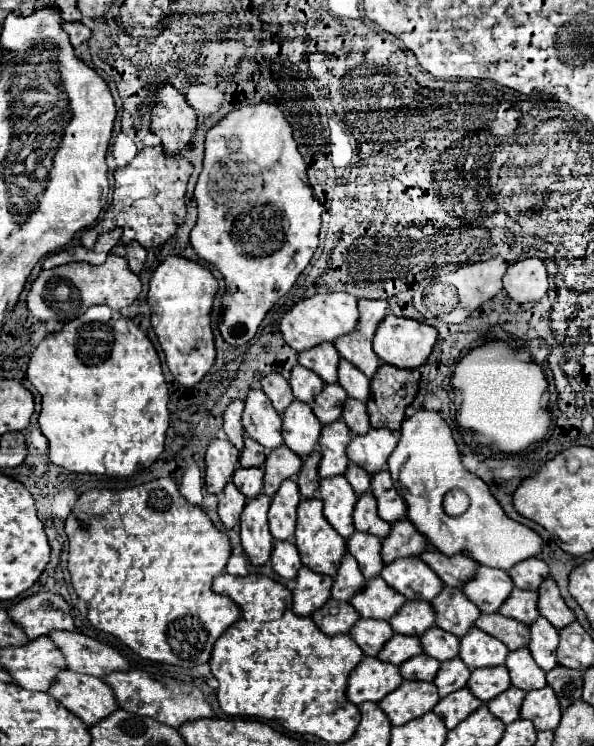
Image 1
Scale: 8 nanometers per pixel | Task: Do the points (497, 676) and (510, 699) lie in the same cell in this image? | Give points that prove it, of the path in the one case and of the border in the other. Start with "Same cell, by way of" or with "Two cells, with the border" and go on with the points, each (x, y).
Two cells, with the border (487, 705), (493, 698), (499, 697), (499, 694), (511, 688), (512, 685)

